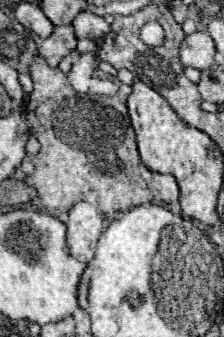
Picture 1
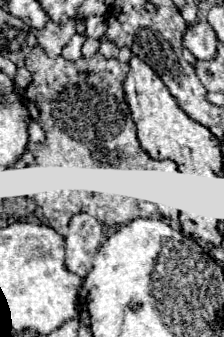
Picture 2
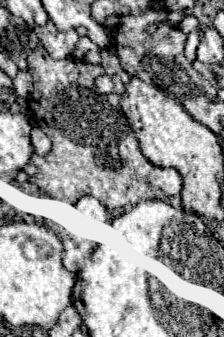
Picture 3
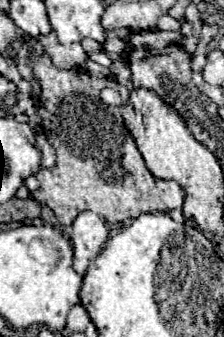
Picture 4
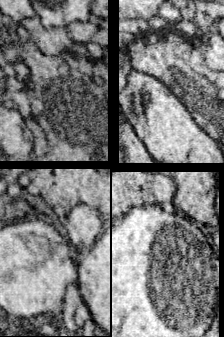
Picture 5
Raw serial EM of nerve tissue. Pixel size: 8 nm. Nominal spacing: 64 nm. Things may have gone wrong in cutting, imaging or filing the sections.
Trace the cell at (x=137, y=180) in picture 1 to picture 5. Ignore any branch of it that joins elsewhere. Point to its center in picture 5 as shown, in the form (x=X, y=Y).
(x=89, y=153)

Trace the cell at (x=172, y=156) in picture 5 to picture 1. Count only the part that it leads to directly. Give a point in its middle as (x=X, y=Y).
(x=166, y=144)

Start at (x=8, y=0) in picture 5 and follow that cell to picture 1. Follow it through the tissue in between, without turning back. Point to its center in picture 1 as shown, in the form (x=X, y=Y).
(x=31, y=17)

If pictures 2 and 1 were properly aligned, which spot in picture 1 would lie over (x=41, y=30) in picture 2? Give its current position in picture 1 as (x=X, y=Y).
(x=41, y=36)

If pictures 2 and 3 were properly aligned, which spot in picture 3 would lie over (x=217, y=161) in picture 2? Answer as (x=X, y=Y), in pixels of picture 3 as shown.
(x=221, y=170)

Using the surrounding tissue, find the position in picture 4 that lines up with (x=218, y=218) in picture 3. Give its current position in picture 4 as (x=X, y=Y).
(x=218, y=234)

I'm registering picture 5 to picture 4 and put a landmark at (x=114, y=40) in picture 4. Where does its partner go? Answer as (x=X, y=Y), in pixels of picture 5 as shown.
(x=100, y=24)

